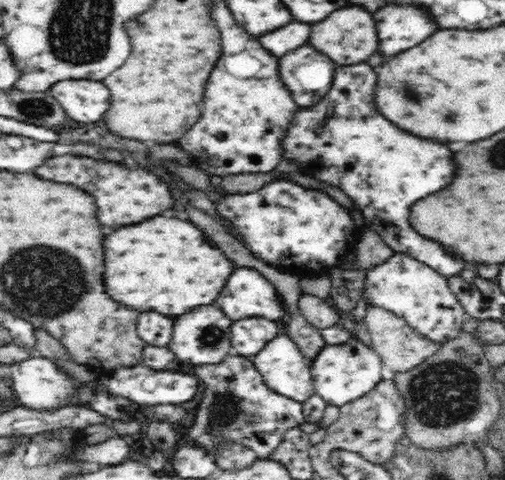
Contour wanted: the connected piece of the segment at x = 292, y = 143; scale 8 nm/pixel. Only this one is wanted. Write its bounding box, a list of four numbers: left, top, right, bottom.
[278,64,468,278]

